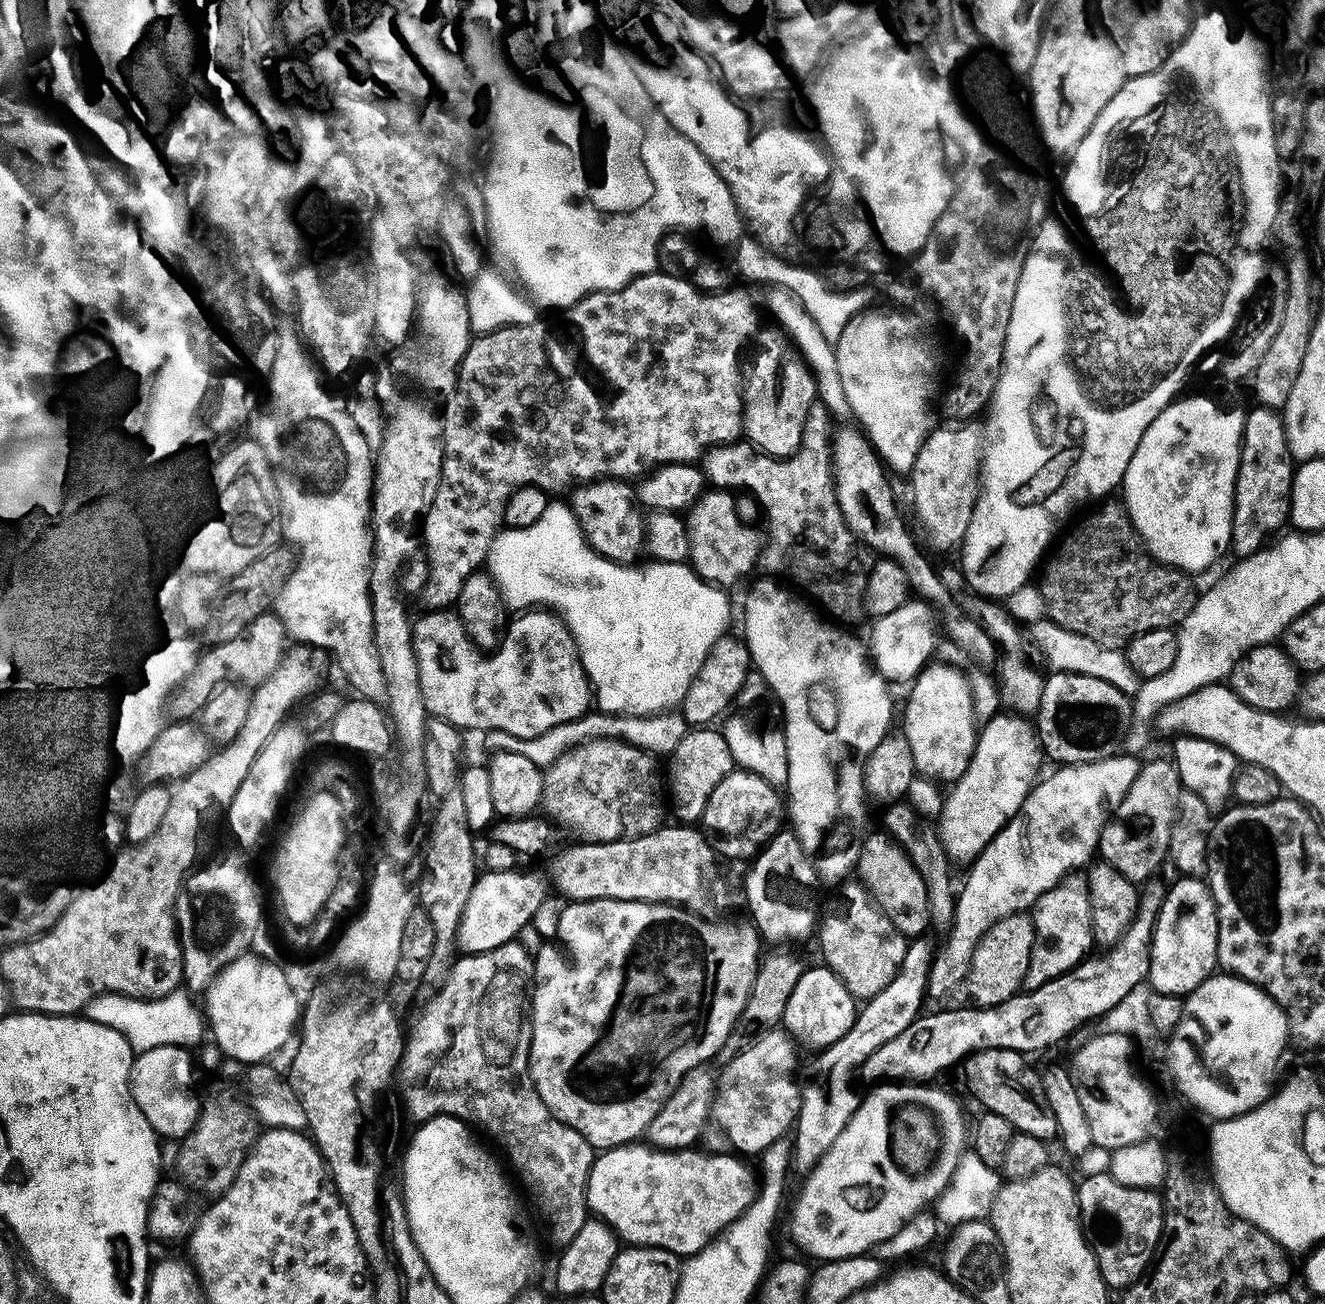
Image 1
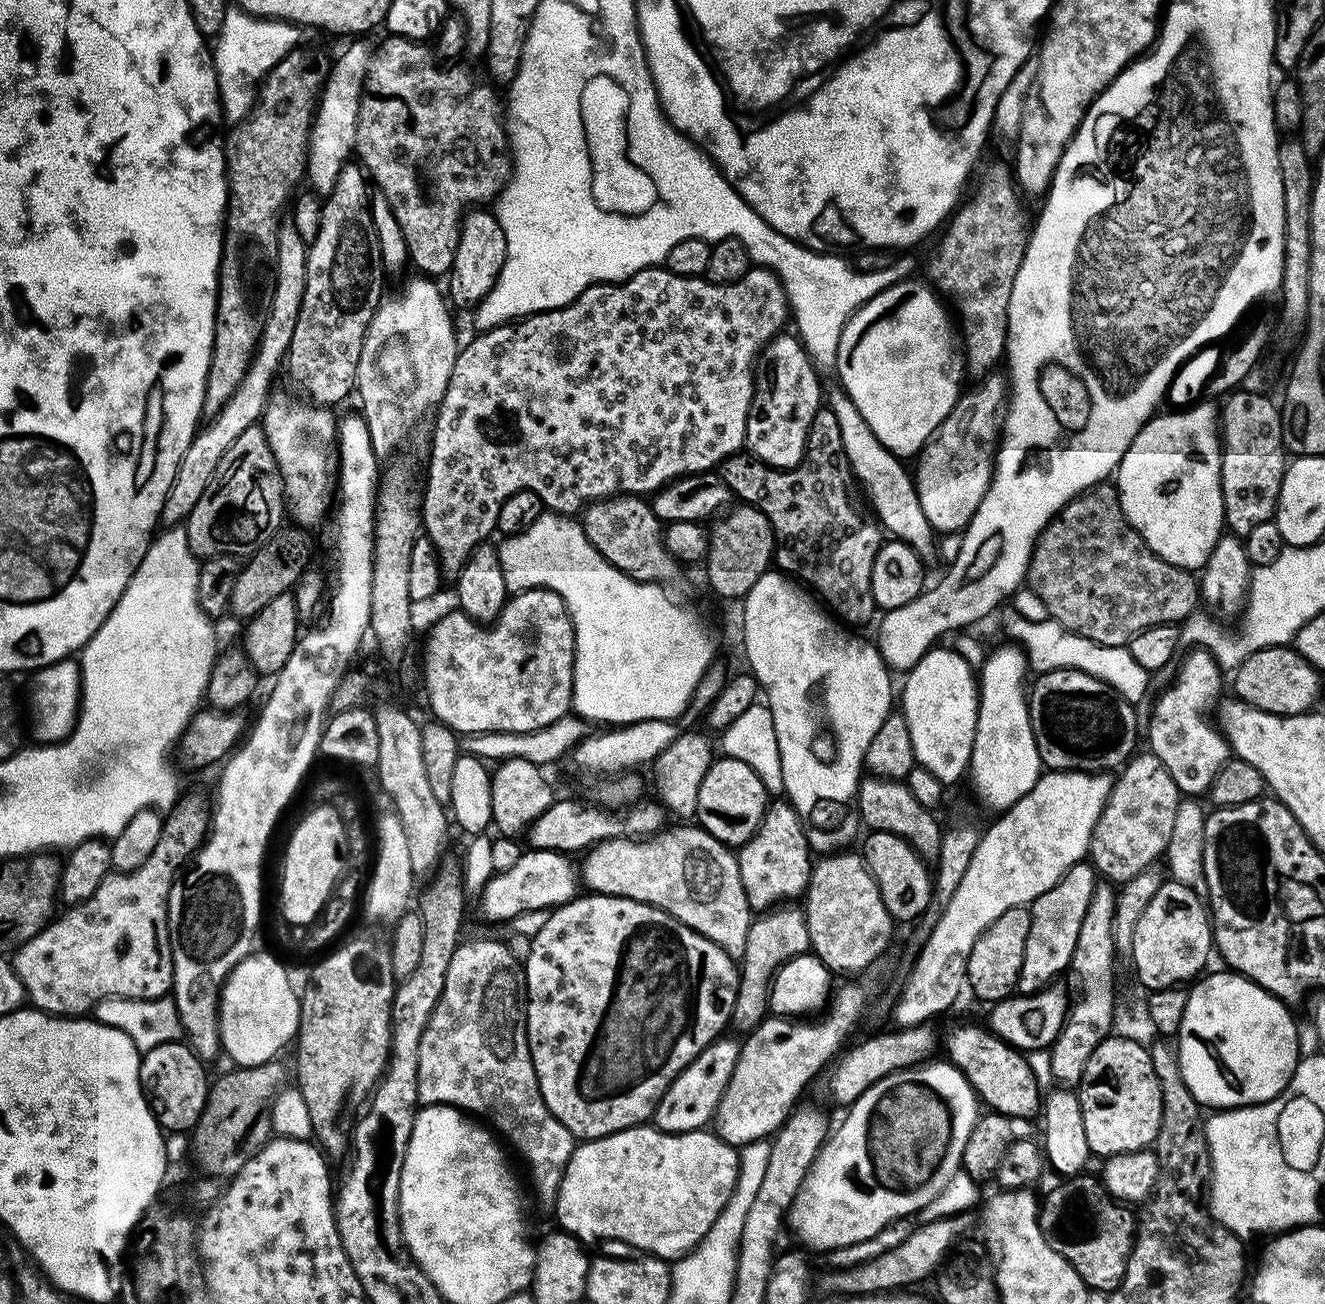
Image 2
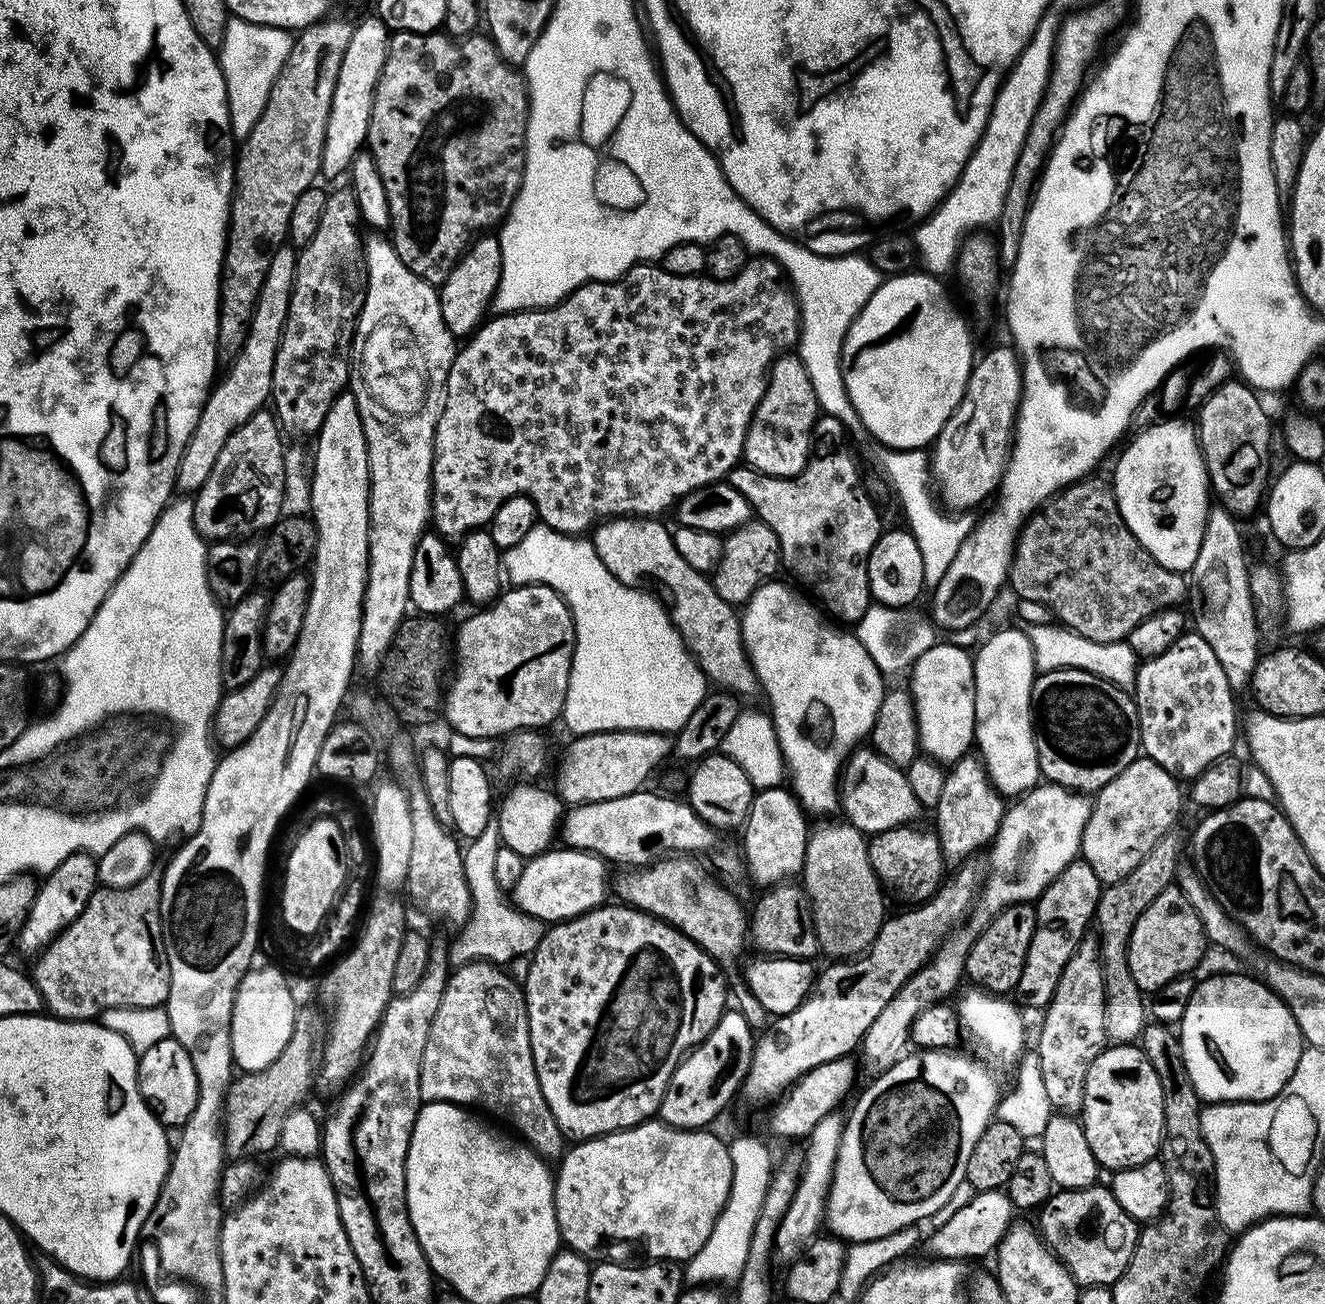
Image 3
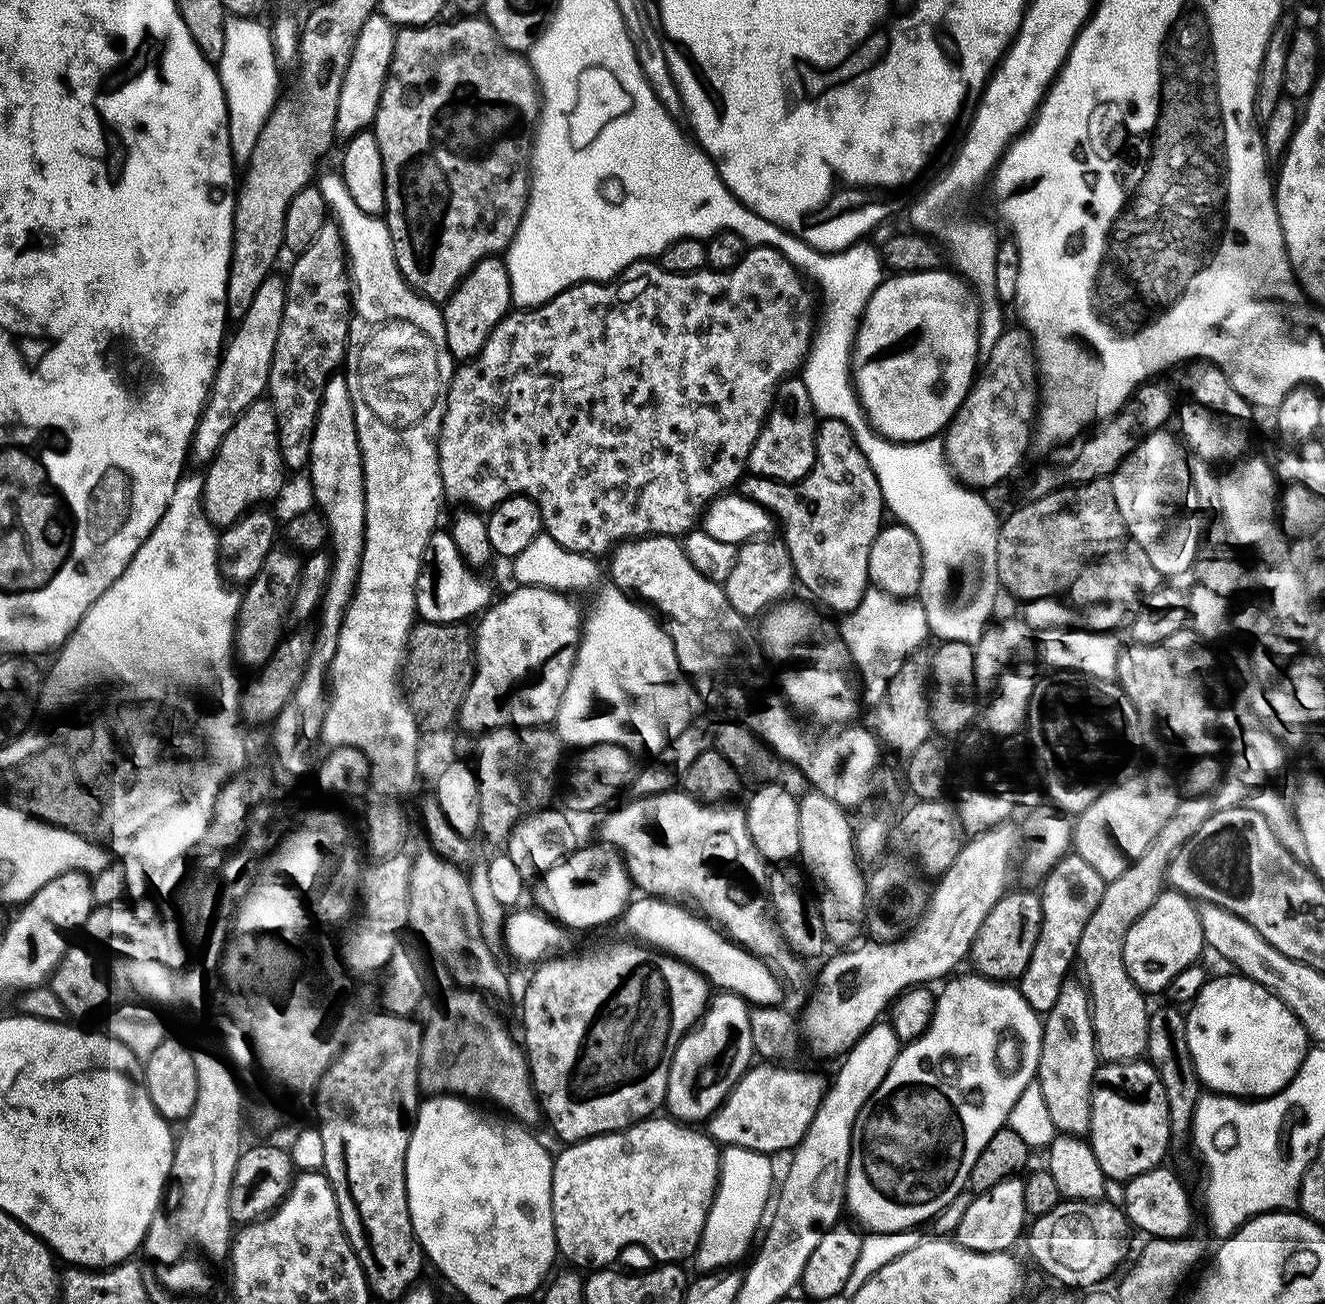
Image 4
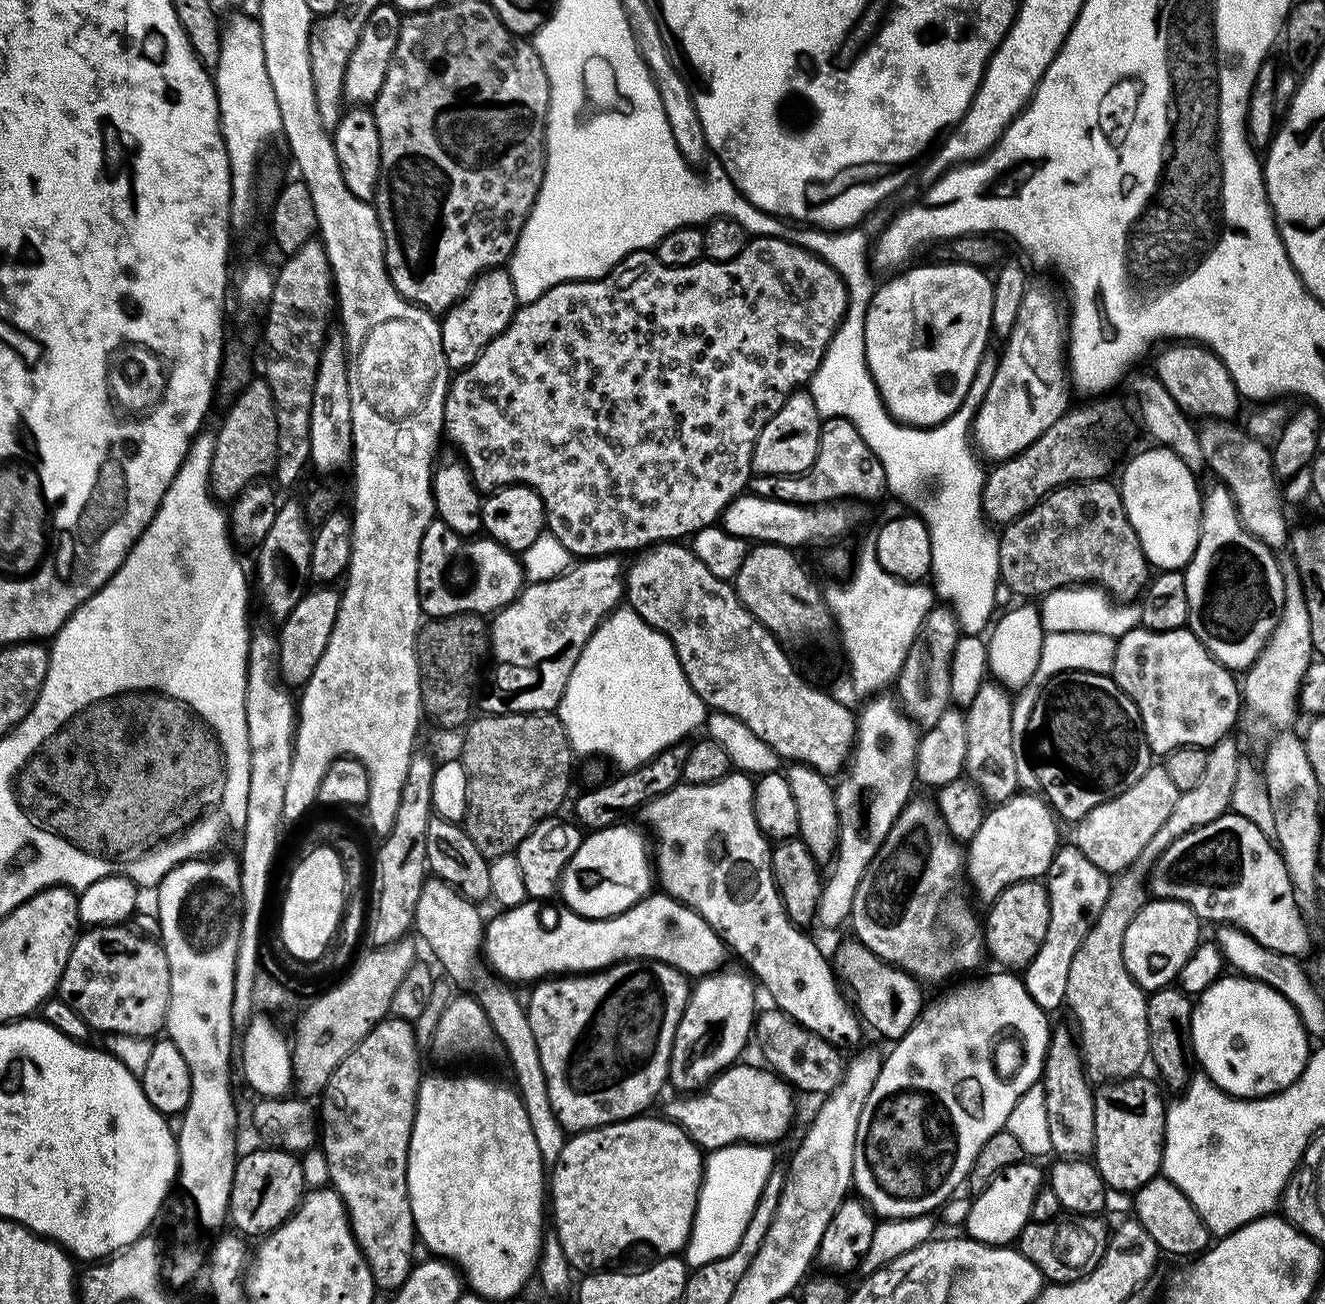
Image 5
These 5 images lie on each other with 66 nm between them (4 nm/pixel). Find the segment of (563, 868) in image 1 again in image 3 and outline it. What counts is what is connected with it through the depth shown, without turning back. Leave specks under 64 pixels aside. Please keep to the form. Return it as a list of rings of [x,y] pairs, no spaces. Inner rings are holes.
[[[661,858],[655,864],[637,867],[628,870],[625,876],[615,877],[614,892],[625,905],[639,908],[650,916],[663,920],[664,923],[679,928],[683,936],[689,936],[697,946],[712,955],[713,960],[721,966],[732,964],[740,956],[744,948],[744,936],[749,935],[750,920],[746,915],[746,908],[736,901],[736,896],[731,887],[725,886],[711,871],[707,872],[696,858]]]

